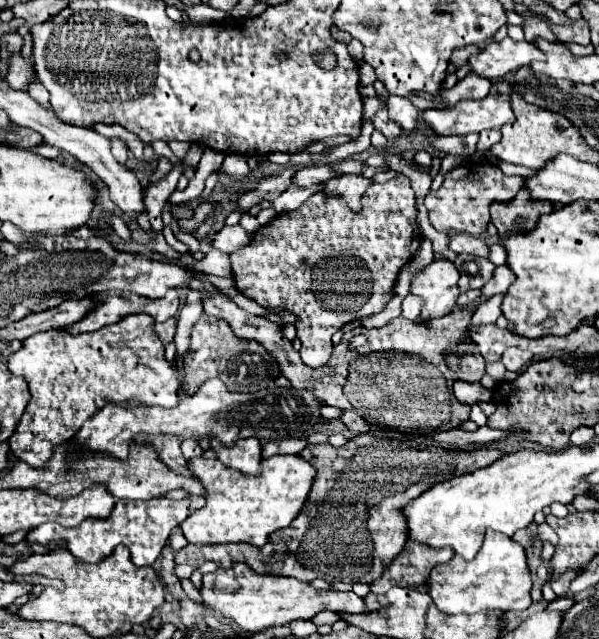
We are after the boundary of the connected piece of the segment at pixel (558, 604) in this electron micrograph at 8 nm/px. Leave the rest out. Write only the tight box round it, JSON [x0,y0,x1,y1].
[546,595,574,612]

